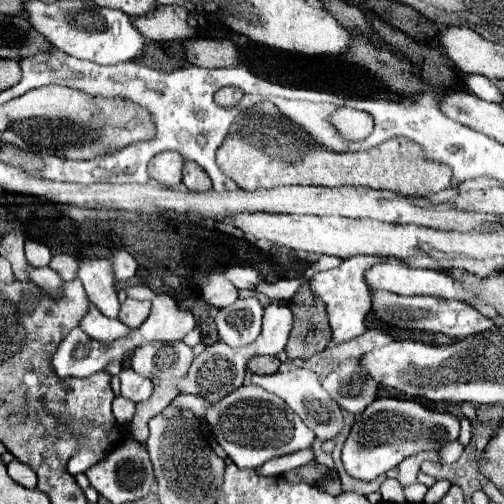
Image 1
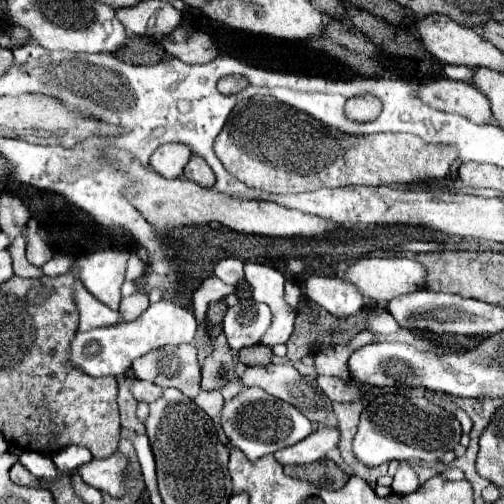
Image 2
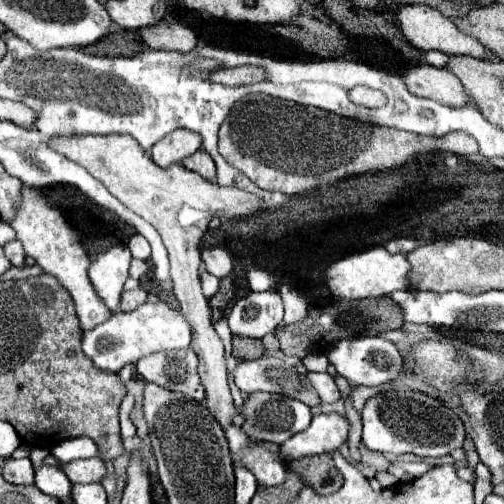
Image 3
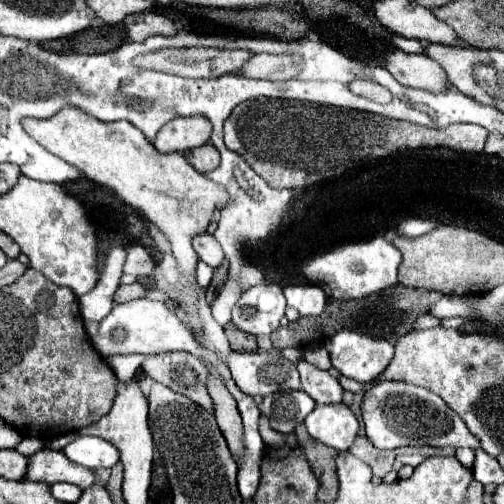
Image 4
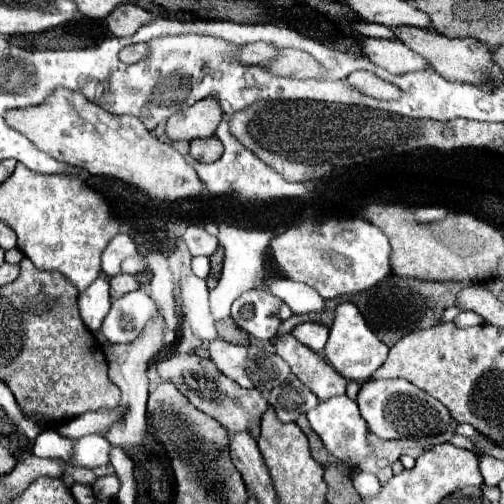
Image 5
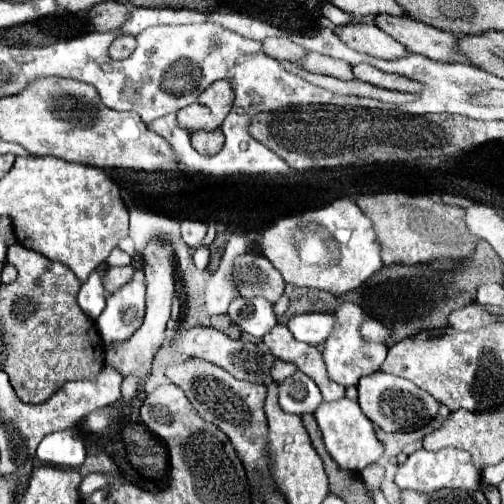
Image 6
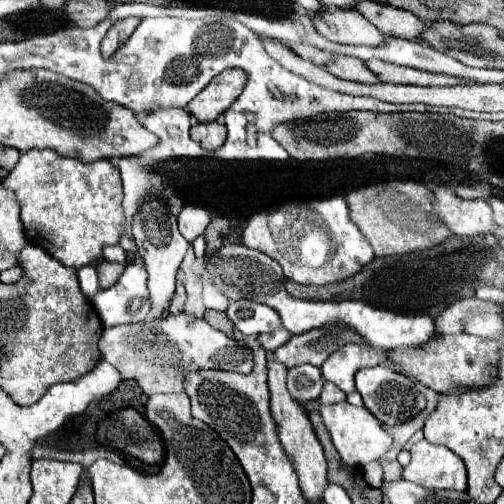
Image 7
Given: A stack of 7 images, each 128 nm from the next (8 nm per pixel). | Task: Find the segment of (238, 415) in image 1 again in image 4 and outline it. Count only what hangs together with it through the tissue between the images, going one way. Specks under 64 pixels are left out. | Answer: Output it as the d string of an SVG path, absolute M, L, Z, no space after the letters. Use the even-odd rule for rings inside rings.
M286 390L264 396L260 412L270 418L276 432L290 434L314 410L316 402L302 390Z

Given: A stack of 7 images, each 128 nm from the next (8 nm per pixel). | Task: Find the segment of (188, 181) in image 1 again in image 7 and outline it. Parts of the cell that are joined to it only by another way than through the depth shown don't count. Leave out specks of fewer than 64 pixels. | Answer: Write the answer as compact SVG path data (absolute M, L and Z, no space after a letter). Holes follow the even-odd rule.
M198 122L190 128L190 136L194 142L198 142L202 148L214 150L224 144L226 140L226 128L220 122Z

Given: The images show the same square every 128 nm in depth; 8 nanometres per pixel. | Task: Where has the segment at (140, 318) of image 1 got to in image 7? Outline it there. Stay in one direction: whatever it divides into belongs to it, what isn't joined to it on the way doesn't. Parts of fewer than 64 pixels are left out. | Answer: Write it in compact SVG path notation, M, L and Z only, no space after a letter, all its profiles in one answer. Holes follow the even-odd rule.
M102 260L102 262L96 266L96 270L98 270L100 286L102 286L102 288L110 288L112 284L116 284L116 280L120 278L120 274L124 272L124 264Z

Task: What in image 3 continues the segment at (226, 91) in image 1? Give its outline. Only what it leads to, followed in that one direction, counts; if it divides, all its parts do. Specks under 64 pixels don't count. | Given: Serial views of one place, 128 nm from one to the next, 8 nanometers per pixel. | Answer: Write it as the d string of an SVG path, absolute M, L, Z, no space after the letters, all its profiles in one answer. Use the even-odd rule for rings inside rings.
M236 66L236 68L222 68L210 74L212 82L220 82L224 86L242 86L252 82L266 80L268 74L260 66Z

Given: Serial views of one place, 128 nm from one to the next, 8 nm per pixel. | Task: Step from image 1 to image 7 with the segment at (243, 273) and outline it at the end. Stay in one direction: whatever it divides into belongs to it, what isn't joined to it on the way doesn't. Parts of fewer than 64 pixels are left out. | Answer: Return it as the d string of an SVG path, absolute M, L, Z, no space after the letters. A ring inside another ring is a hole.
M186 204L182 208L182 212L178 214L178 228L180 228L180 234L192 242L194 238L202 236L206 226L210 222L210 214L206 208L202 206L196 206L196 204Z

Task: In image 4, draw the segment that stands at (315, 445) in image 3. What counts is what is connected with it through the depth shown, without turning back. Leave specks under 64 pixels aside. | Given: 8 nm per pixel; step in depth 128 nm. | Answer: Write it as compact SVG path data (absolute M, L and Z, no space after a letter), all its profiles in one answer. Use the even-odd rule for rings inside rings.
M324 404L316 406L304 420L308 434L336 450L348 450L360 430L358 418L346 404Z

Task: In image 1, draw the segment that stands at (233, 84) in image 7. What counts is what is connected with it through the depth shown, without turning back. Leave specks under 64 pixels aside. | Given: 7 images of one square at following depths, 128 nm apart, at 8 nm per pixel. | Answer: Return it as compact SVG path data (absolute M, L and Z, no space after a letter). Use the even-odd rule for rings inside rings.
M160 152L150 160L148 174L168 188L178 188L182 184L182 166L184 158L178 152Z

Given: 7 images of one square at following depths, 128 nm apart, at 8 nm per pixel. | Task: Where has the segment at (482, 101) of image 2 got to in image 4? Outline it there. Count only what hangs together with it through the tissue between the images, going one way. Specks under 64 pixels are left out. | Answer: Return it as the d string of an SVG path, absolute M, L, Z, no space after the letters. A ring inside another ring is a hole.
M390 50L384 56L384 68L404 86L422 88L430 92L444 92L450 88L444 70L432 58L424 54L406 54L402 50Z

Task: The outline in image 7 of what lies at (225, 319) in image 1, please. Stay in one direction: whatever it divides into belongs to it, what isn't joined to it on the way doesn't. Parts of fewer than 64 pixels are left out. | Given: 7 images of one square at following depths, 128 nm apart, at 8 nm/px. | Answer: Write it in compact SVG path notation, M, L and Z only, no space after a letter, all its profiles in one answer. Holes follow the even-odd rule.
M252 300L230 302L226 314L234 322L234 328L240 330L242 334L258 336L262 332L274 332L276 328L282 326L280 316L274 308Z

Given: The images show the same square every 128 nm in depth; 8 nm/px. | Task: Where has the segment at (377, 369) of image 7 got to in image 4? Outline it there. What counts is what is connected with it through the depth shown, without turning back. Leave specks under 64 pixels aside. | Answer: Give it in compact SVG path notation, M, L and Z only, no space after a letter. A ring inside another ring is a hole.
M378 382L374 388L370 388L362 400L362 420L368 440L382 450L400 446L480 448L480 440L472 436L464 420L452 412L440 396L408 382Z

